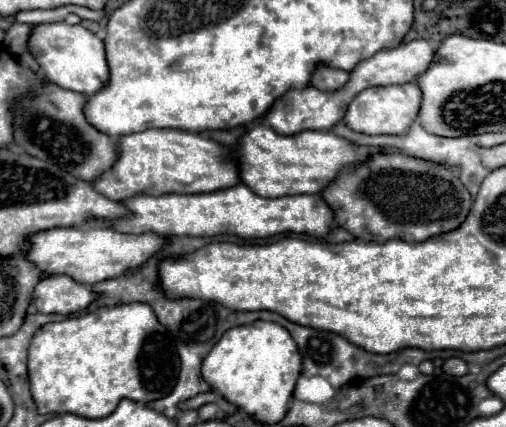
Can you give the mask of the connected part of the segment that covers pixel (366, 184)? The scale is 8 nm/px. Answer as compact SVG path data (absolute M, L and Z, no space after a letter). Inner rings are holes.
M371 154L355 166L343 166L335 180L321 190L321 198L333 210L335 224L359 240L385 242L401 238L423 242L435 234L455 230L471 208L471 194L445 166L407 154Z

